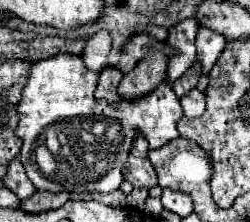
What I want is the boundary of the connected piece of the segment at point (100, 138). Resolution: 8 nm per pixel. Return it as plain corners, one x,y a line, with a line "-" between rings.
185,19
169,27
169,37
165,39
165,43
173,47
167,67
169,79
165,79
161,87
155,87
151,95
145,95
145,99
125,103
125,99
119,97
117,107
105,103
105,99
95,99
95,71
89,71
75,55
57,53
33,65
17,109
17,135
23,139
19,161
31,183
51,193
113,193
123,181
121,169
137,135
143,135
151,149
159,149
177,139
177,123
183,117
183,109
179,97
173,93
173,81
177,81
195,61
197,31
199,23
195,19

